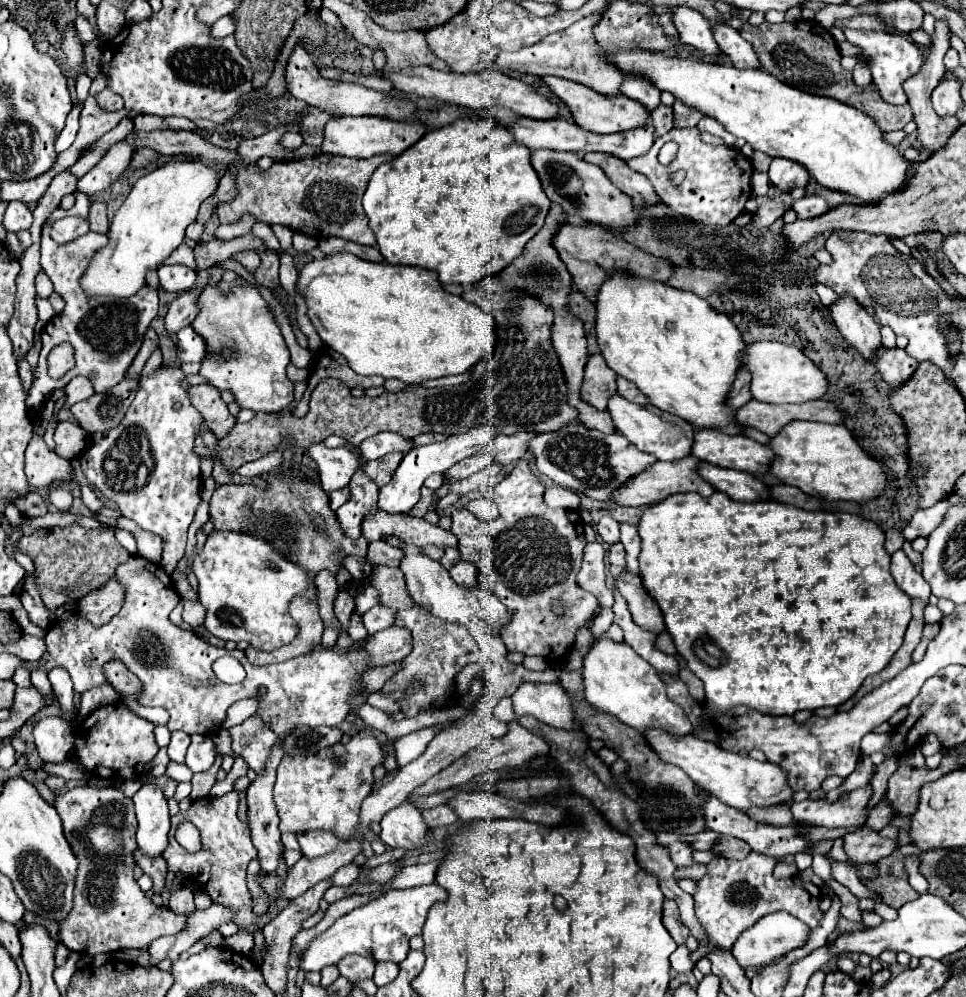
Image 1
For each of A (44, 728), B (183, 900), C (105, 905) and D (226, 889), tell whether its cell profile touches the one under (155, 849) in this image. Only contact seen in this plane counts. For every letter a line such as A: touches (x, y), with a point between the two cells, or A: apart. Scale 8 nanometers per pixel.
A: apart
B: apart
C: touches (136, 825)
D: touches (168, 836)

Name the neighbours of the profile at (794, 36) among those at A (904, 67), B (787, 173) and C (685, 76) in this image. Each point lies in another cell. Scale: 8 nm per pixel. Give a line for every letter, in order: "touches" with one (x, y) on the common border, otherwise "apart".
A: touches (883, 98)
B: apart
C: touches (823, 95)

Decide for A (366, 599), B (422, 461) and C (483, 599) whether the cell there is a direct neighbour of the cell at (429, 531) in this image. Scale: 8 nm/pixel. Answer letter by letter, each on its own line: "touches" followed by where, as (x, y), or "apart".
A: apart
B: touches (391, 512)
C: touches (413, 544)

